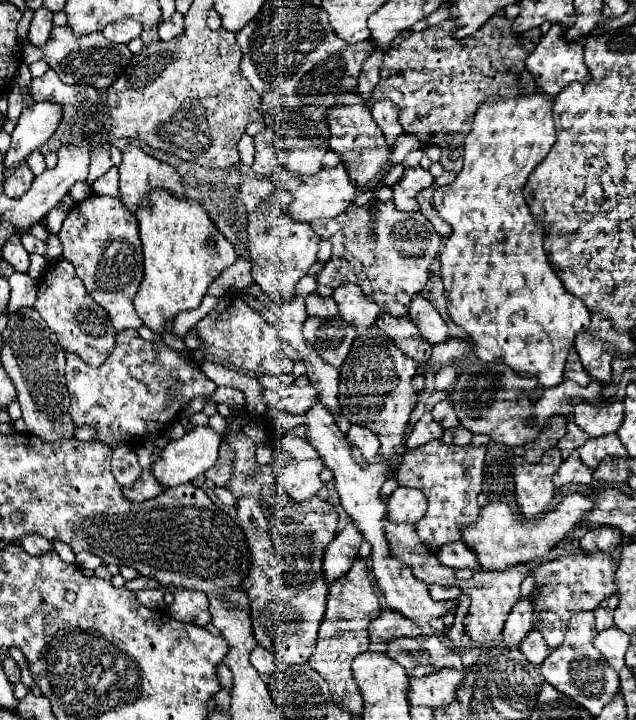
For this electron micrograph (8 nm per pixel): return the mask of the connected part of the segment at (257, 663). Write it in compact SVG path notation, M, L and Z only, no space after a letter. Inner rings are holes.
M256 646L252 652L252 666L262 672L264 676L270 676L276 668L276 660L274 660L274 652L266 652L266 648Z

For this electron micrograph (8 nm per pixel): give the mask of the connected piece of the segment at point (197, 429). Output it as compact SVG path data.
M194 426L178 440L170 440L166 448L160 452L160 458L152 464L152 472L158 482L164 486L180 486L192 482L196 476L204 474L210 466L214 466L218 458L218 446L222 442L222 434L218 434L210 426Z

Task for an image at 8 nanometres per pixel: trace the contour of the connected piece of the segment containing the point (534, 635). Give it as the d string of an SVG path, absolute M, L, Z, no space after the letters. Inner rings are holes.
M538 630L526 634L526 638L520 644L520 650L526 656L526 660L530 660L534 666L540 666L542 660L550 654L550 648L546 648L546 640L542 640Z

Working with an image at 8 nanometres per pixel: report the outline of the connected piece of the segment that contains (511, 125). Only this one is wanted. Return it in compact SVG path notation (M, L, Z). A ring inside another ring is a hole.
M540 90L516 98L492 96L488 102L482 102L464 142L464 168L452 184L434 190L434 208L452 226L452 234L440 254L448 314L476 344L474 352L482 362L504 362L522 376L538 376L540 384L530 400L536 400L542 388L562 382L566 356L574 346L574 338L590 326L590 312L584 302L570 294L552 270L544 250L544 226L530 214L522 196L528 174L550 152L556 140L552 106L554 98Z

